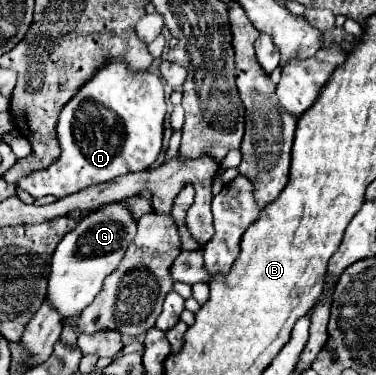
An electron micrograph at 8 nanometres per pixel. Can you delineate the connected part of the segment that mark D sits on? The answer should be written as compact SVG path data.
M112 60L64 106L58 122L60 158L50 168L20 180L20 186L34 198L48 194L64 198L122 174L146 170L162 150L164 116L166 100L162 80L152 72L132 72L126 62Z

